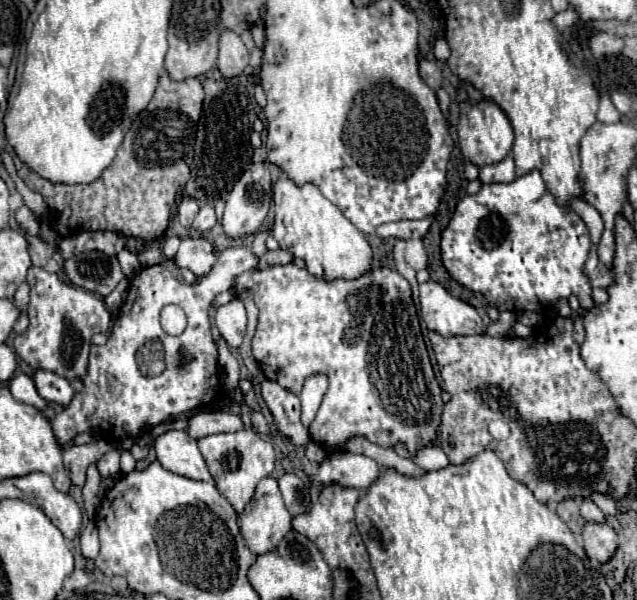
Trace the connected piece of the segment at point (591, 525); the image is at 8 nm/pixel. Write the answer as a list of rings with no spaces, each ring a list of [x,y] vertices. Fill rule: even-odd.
[[[586,521],[582,529],[582,543],[586,549],[586,555],[598,563],[608,561],[616,547],[618,547],[618,535],[608,523],[598,521]]]

